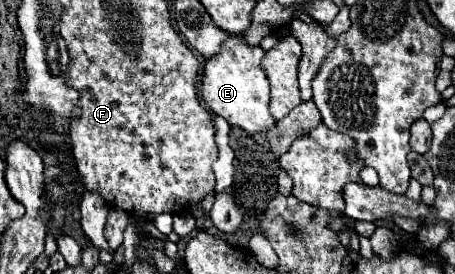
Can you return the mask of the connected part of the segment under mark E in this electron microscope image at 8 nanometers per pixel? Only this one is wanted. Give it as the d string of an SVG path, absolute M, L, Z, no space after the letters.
M230 35L220 51L206 59L204 63L204 75L202 75L202 85L200 85L200 95L204 103L220 117L224 117L230 125L236 125L248 133L266 133L272 125L274 119L268 111L268 101L270 101L270 85L260 69L260 61L264 57L264 51L256 45L248 45L242 41L238 35Z

